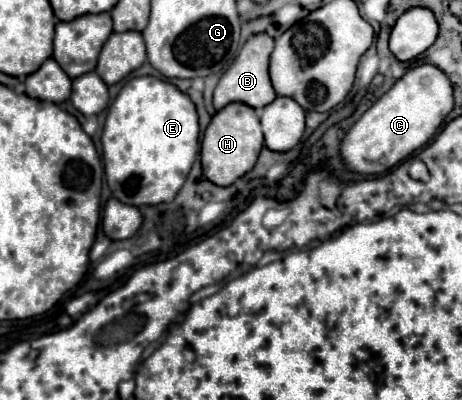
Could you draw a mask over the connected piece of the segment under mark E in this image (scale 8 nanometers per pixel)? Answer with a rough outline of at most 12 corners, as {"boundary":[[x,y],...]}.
{"boundary":[[126,82],[102,132],[124,204],[172,202],[198,154],[188,94]]}

